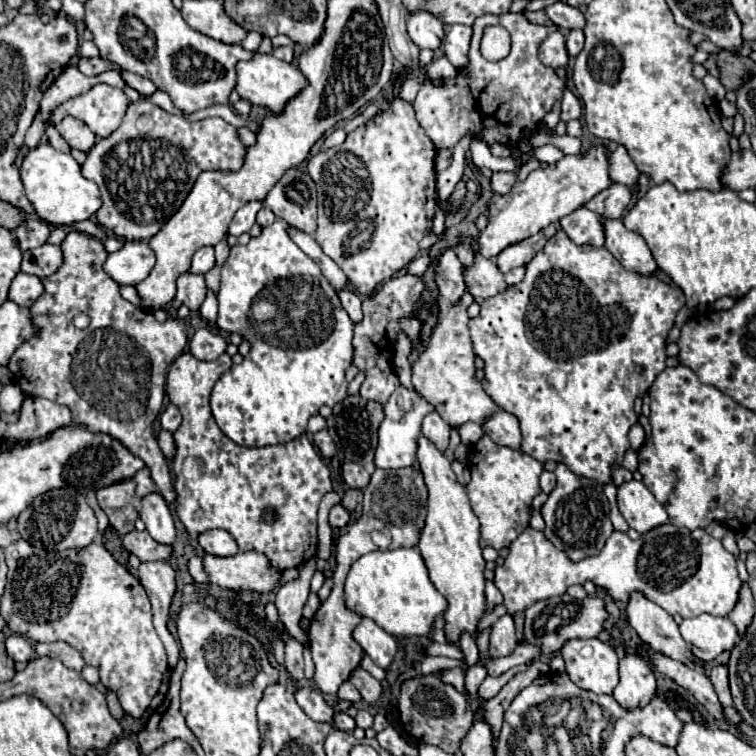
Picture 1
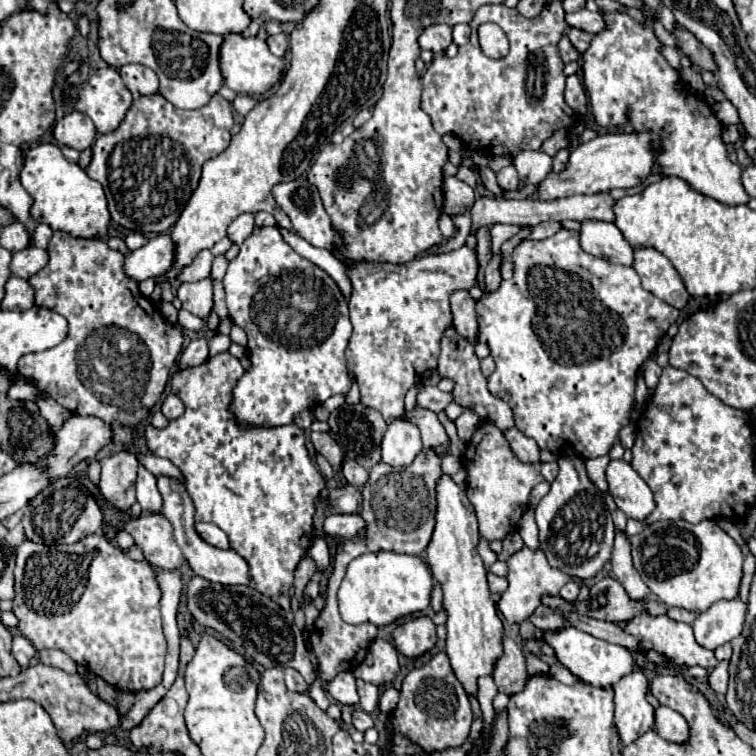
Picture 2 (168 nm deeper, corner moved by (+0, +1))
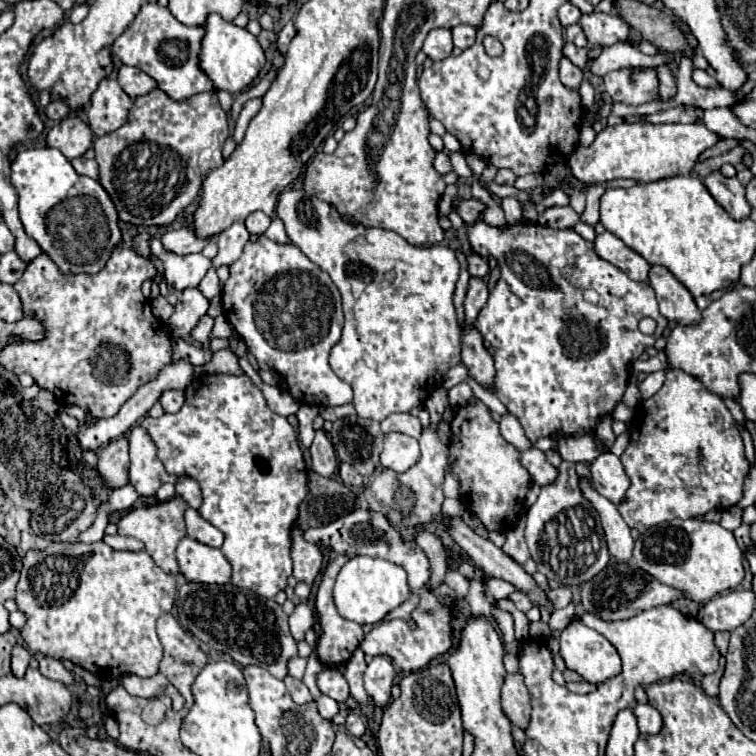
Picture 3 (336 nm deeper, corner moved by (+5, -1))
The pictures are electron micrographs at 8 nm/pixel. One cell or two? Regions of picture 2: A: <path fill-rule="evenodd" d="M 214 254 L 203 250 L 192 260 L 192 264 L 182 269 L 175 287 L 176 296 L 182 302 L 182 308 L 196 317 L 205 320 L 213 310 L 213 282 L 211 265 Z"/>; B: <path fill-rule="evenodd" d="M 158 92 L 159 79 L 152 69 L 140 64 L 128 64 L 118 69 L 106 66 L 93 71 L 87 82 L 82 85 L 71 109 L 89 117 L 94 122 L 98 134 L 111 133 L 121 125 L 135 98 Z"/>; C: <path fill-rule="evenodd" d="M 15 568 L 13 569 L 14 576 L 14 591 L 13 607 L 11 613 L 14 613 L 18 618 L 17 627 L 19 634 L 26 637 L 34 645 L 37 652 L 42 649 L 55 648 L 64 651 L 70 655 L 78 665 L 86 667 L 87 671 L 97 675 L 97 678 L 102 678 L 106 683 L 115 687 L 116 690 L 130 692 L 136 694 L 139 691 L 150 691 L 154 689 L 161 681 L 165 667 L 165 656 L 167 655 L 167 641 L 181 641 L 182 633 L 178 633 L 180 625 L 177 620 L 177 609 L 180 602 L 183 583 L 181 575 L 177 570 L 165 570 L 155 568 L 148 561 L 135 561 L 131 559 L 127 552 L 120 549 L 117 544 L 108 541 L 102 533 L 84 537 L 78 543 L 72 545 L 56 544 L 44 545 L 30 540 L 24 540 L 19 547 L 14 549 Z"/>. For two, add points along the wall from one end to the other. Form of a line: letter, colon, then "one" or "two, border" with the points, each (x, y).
A: two, border (210, 278), (206, 277), (192, 282), (181, 281), (178, 283)
B: two, border (118, 69), (123, 84), (134, 98)
C: two, border (155, 568), (154, 582), (160, 593), (158, 603), (160, 621), (162, 633), (166, 641)

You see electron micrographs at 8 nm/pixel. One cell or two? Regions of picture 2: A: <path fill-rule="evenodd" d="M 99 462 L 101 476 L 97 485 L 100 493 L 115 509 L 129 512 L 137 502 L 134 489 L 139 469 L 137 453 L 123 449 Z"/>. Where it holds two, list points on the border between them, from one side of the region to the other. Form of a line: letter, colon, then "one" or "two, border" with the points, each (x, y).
A: one

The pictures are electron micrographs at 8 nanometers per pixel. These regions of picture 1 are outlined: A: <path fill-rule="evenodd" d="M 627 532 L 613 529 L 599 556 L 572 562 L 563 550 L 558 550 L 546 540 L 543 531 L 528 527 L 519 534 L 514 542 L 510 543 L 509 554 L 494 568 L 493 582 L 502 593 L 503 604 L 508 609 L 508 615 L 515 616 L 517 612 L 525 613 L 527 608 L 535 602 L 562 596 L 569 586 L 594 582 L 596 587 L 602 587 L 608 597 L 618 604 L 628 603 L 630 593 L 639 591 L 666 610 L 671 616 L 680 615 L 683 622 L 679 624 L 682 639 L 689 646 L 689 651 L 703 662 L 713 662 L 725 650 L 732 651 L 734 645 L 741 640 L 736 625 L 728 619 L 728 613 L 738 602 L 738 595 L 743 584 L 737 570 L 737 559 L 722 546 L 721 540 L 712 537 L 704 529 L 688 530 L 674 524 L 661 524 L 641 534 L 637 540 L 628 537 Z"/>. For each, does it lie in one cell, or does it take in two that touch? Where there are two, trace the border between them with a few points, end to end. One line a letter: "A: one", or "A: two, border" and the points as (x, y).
A: two, border (727, 617), (702, 613), (683, 619)

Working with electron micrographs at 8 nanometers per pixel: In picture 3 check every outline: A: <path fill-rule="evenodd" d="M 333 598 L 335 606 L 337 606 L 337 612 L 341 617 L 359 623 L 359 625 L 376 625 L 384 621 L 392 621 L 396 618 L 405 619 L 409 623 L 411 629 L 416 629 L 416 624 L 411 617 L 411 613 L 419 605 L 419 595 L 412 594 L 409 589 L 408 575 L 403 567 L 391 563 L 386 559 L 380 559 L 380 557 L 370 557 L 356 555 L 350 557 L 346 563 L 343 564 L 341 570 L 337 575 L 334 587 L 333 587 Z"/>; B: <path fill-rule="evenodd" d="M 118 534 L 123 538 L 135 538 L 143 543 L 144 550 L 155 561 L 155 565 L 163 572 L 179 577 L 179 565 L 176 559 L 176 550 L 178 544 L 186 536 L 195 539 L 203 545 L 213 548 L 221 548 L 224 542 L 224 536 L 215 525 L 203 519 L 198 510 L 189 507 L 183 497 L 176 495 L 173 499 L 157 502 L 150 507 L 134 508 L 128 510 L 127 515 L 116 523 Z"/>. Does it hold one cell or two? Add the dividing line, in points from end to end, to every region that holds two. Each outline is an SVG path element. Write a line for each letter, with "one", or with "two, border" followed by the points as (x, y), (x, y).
A: two, border (411, 593), (401, 604), (393, 608), (383, 618), (383, 621)
B: two, border (189, 507), (183, 513), (187, 535)

